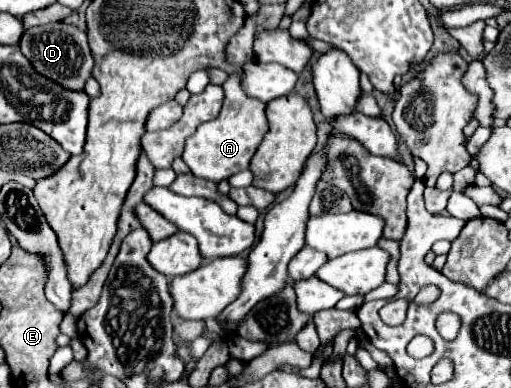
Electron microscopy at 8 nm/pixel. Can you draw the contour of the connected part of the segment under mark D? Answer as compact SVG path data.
M50 23L50 25L26 29L24 35L22 35L22 39L20 39L20 49L32 61L32 65L34 65L34 69L38 73L42 73L48 79L64 85L66 89L82 91L86 79L92 75L94 59L90 55L86 33L80 31L74 25Z

